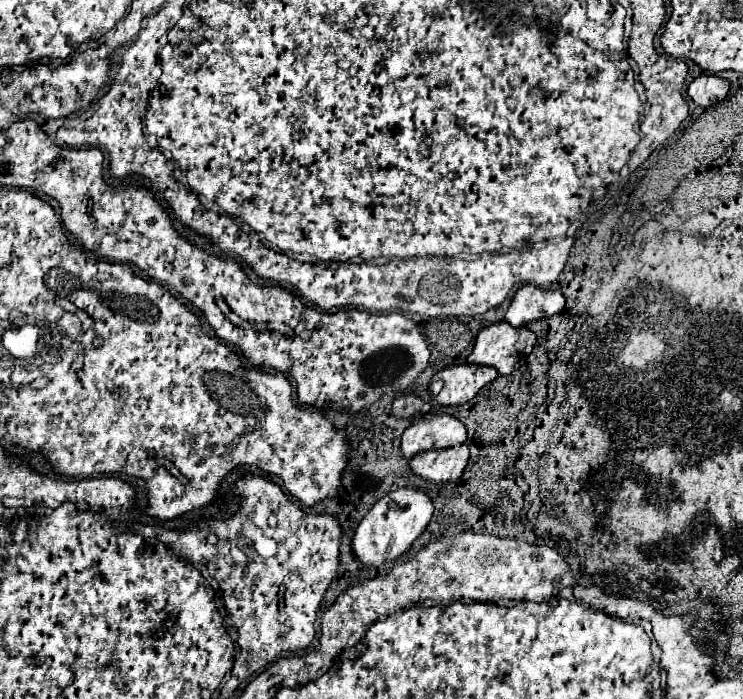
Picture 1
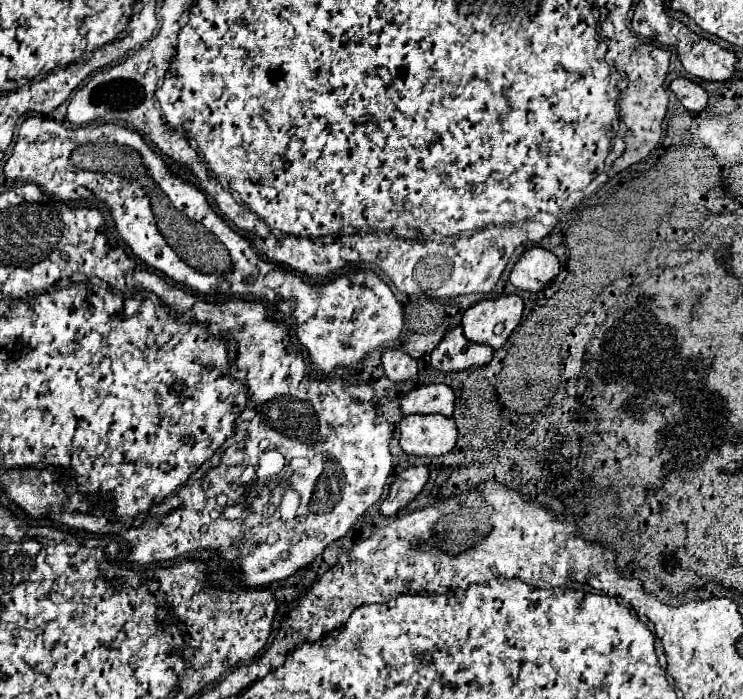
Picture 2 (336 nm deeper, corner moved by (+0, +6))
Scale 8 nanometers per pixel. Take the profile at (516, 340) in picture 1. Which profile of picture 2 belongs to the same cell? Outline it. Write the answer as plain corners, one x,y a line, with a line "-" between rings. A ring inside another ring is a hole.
518,295
478,301
462,317
464,335
474,343
500,349
514,331
514,327
520,323
522,309
524,303

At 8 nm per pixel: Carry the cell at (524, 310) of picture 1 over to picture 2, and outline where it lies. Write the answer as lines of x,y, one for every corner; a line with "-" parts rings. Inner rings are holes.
532,247
522,253
518,263
510,273
510,283
524,291
542,291
556,275
560,263
556,255
542,247

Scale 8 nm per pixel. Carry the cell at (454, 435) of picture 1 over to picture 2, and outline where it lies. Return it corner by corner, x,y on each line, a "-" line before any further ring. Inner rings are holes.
430,383
408,391
402,399
402,415
414,413
440,413
452,417
454,413
452,387
444,383

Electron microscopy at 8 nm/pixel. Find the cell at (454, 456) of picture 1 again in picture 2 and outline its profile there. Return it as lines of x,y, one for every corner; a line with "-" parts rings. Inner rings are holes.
408,415
400,421
400,447
408,455
446,455
456,445
456,423
444,415

